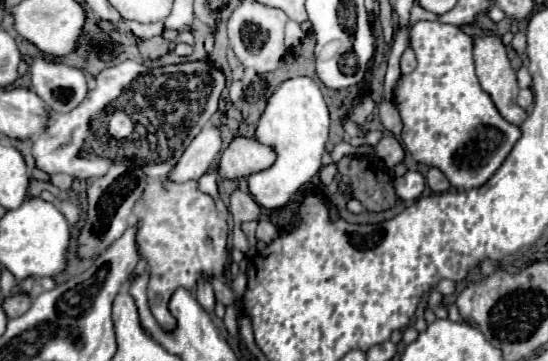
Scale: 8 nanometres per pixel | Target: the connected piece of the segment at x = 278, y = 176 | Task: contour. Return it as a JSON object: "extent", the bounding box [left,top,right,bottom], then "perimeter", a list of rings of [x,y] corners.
{"extent":[247,77,329,209],"perimeter":[[[311,77],[287,79],[273,91],[273,95],[267,99],[265,111],[257,121],[253,137],[257,143],[271,147],[277,153],[277,159],[269,169],[251,173],[247,177],[249,193],[253,195],[259,207],[279,209],[287,205],[289,199],[319,173],[327,133],[329,133],[329,111],[321,95],[321,89]]]}

